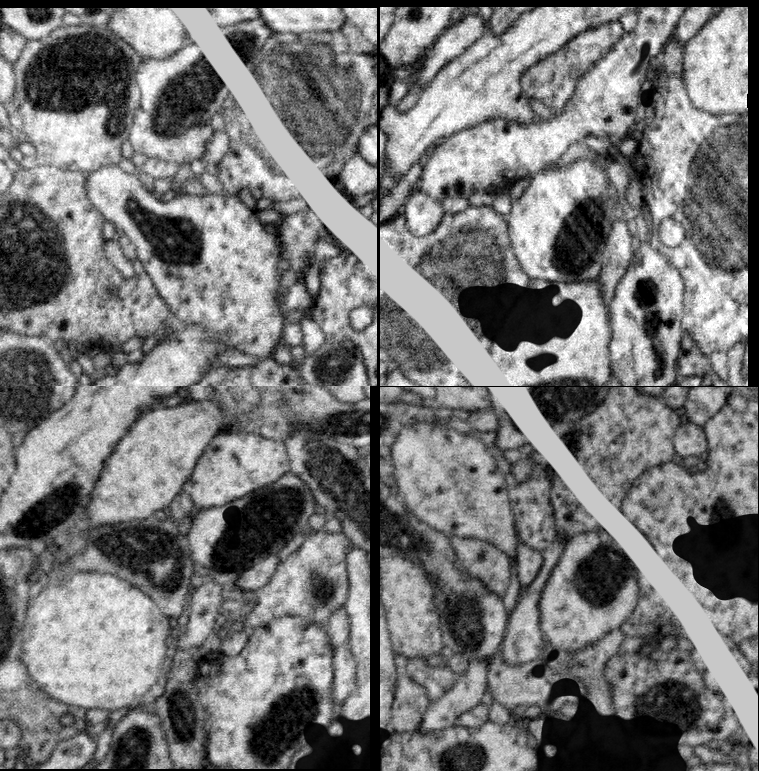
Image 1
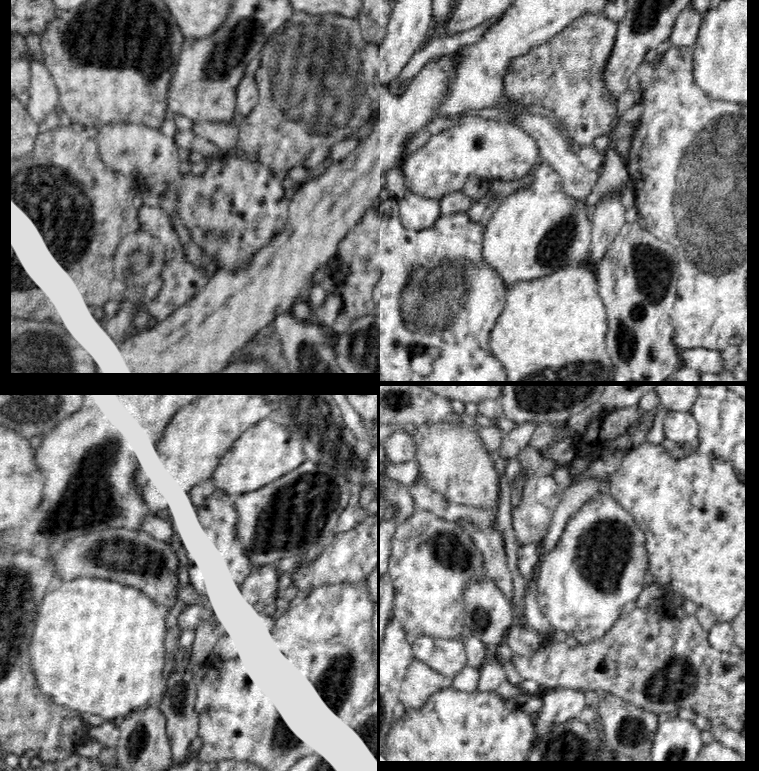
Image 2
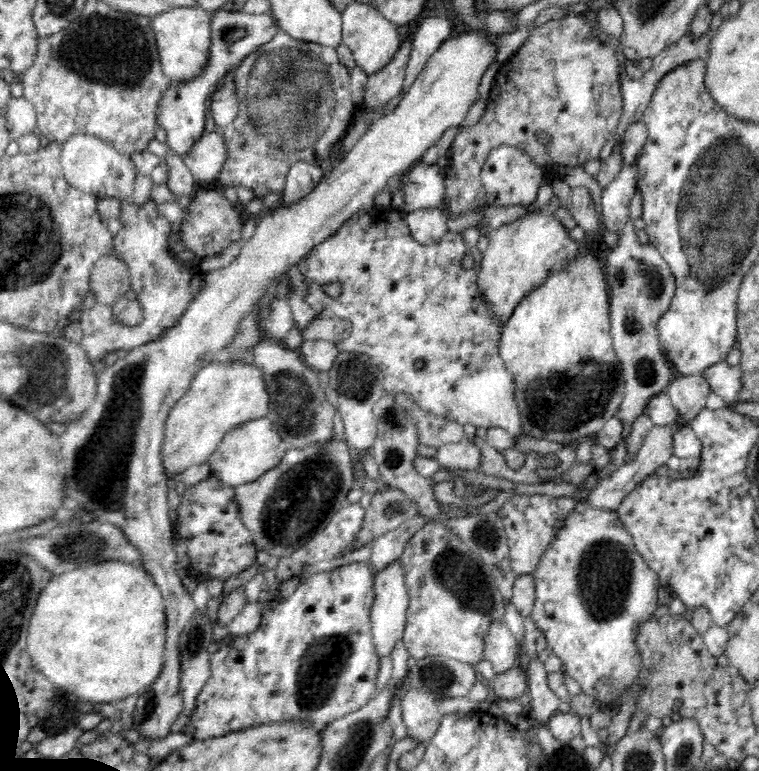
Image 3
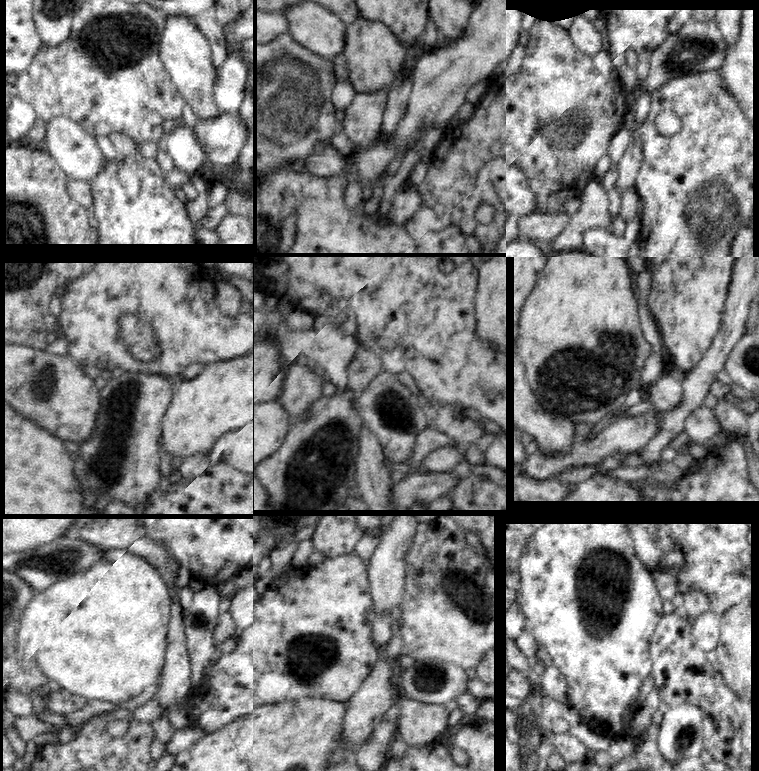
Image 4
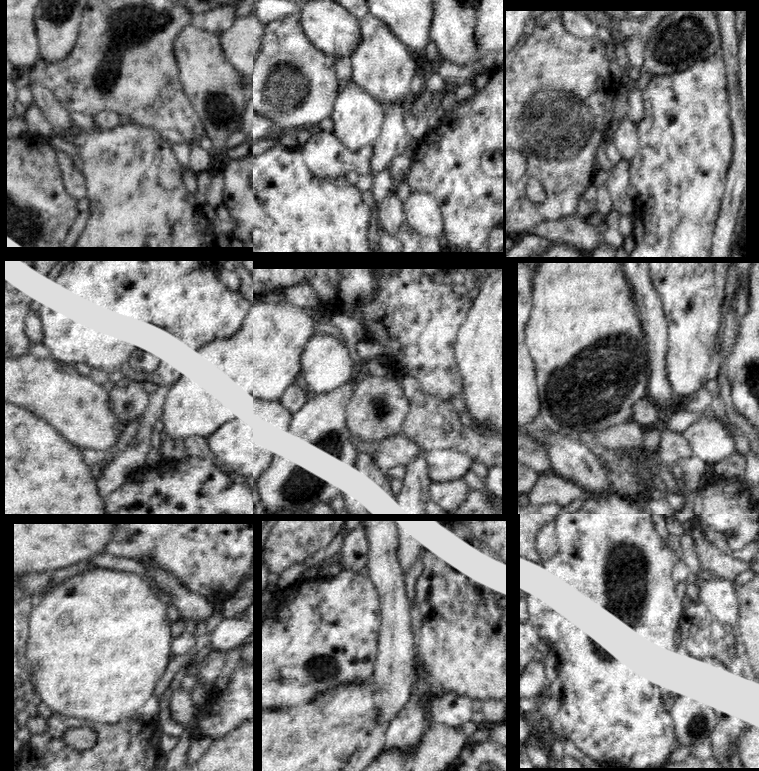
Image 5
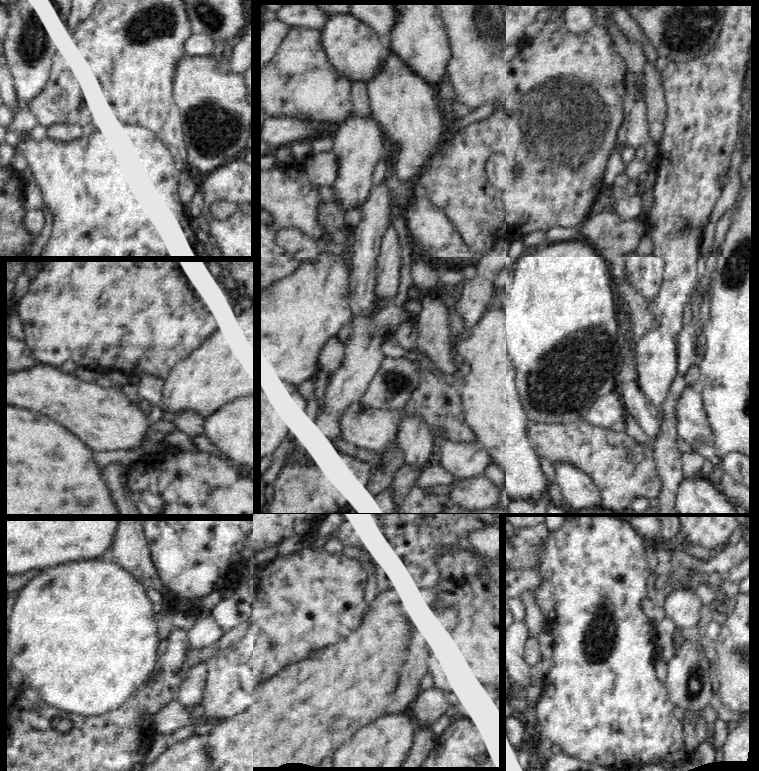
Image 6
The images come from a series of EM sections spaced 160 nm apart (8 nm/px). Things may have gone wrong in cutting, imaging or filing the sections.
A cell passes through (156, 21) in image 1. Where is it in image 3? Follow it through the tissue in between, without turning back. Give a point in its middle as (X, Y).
(183, 38)

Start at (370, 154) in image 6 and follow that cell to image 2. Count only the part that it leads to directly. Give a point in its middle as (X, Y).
(411, 18)

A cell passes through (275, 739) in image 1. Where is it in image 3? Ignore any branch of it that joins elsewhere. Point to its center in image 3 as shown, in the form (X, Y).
(314, 659)

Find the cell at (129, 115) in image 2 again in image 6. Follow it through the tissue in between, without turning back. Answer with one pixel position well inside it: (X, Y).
(122, 63)

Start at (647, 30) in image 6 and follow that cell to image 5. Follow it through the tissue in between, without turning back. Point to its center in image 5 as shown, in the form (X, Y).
(691, 35)

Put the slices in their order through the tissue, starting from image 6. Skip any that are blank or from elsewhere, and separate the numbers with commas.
6, 5, 4, 3, 2, 1

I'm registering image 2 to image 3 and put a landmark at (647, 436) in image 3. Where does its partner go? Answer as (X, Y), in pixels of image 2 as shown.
(644, 418)

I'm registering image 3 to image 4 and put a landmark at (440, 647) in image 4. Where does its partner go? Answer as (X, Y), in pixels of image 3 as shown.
(447, 651)

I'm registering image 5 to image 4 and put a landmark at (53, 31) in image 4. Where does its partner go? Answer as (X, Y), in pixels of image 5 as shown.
(63, 24)

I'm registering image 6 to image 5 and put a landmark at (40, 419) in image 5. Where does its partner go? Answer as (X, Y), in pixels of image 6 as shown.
(37, 418)

